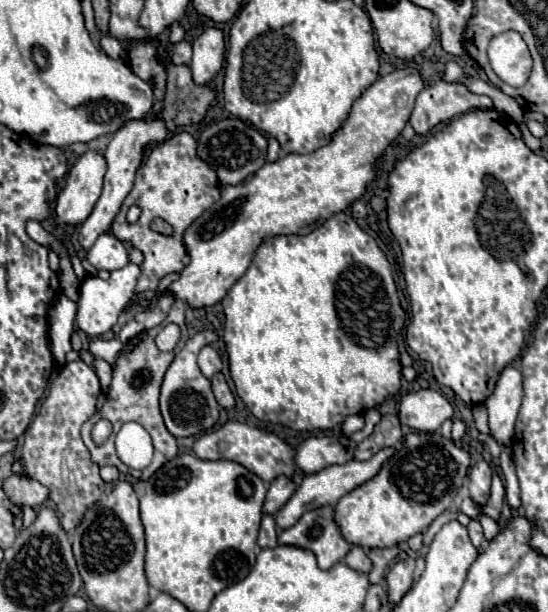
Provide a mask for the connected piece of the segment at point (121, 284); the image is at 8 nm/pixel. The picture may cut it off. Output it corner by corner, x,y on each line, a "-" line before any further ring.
127,263
123,269
111,271
109,281
87,275
81,283
81,299
77,305
79,329
83,329
89,337
99,337
99,335
111,331
111,327
117,323
117,319
123,313
123,309
127,307
127,303
135,297
135,285
137,285
139,275
141,275
141,269
135,263

